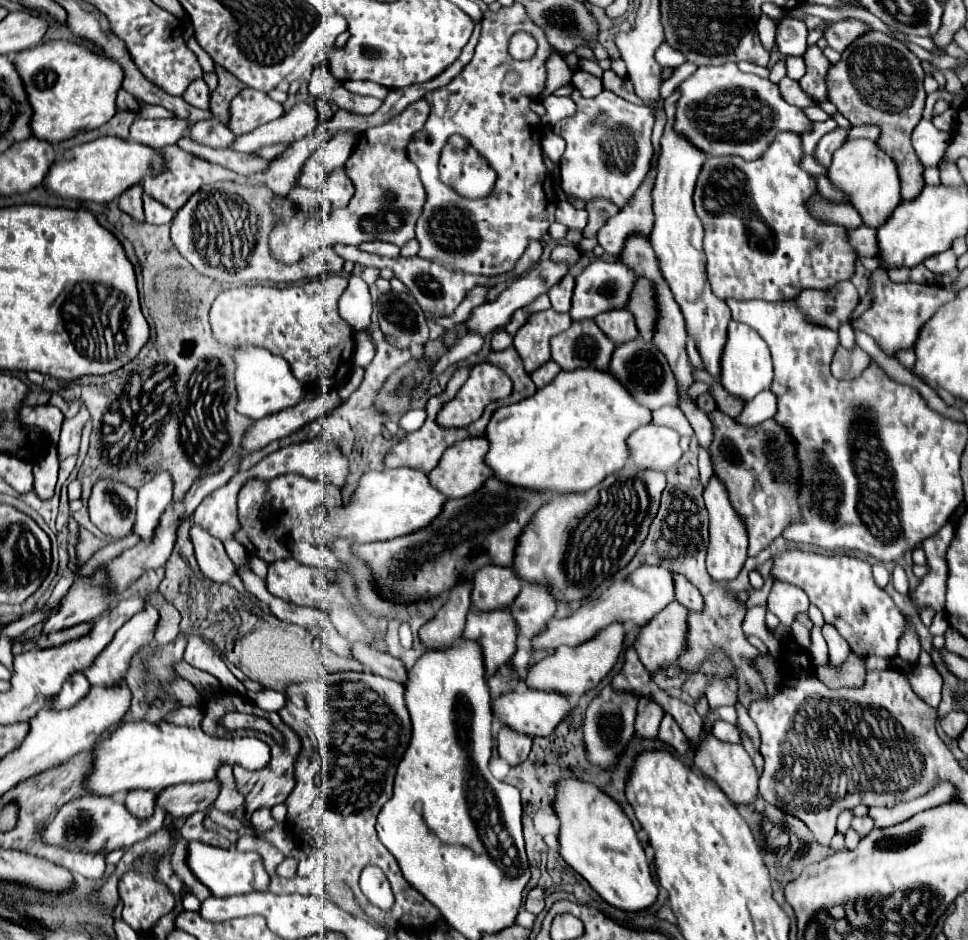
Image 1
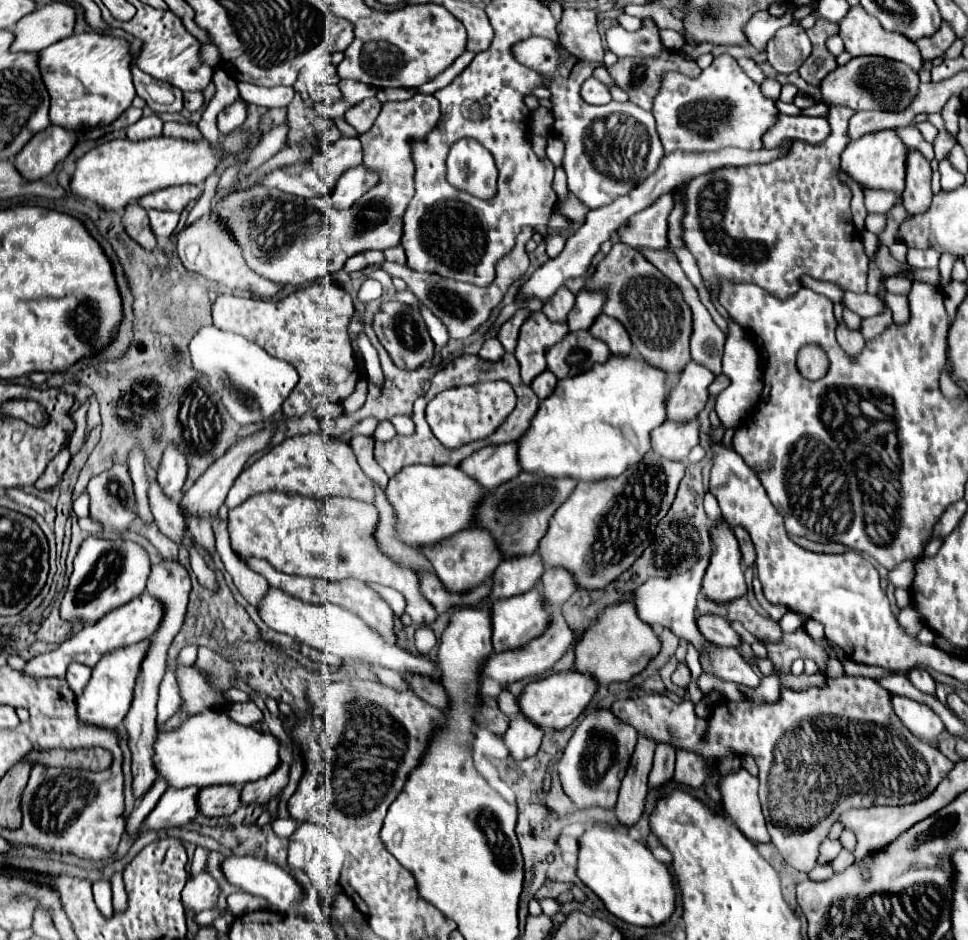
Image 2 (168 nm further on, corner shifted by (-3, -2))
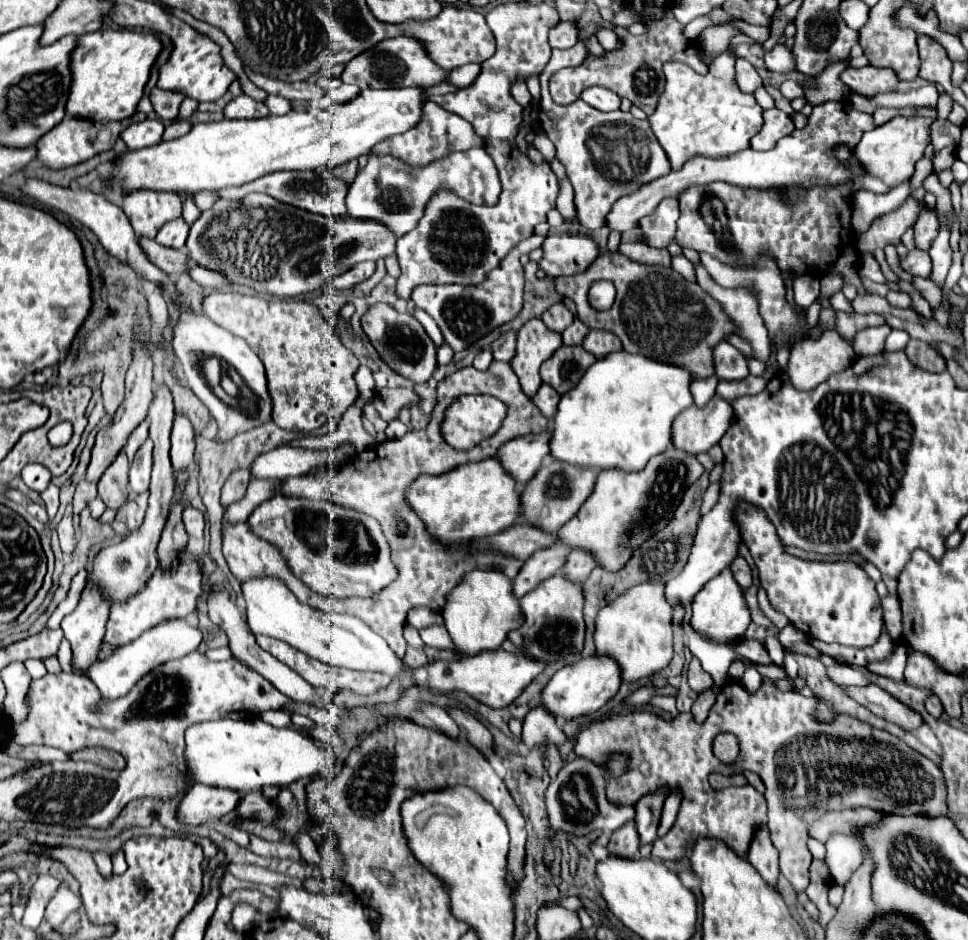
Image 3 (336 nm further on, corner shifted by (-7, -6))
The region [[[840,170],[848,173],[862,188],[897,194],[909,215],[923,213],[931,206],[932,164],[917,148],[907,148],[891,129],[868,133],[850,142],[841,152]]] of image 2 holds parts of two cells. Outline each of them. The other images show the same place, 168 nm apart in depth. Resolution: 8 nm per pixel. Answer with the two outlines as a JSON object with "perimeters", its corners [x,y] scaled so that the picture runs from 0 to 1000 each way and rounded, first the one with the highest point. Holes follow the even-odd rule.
{"perimeters":[[[[920,137],[897,141],[878,151],[868,165],[868,181],[876,184],[890,200],[933,205],[935,201],[937,155]]],[[[938,157],[935,201],[929,214],[939,229],[945,229],[960,222],[963,211],[963,174],[947,157]]]]}

